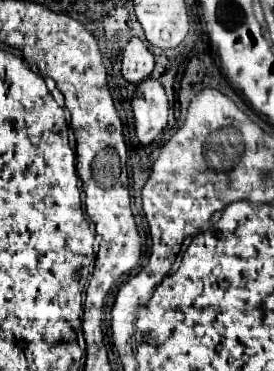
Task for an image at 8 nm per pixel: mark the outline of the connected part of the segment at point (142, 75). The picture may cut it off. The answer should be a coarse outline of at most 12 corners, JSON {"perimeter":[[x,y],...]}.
{"perimeter":[[132,37],[124,47],[122,75],[140,83],[154,69],[148,45]]}

